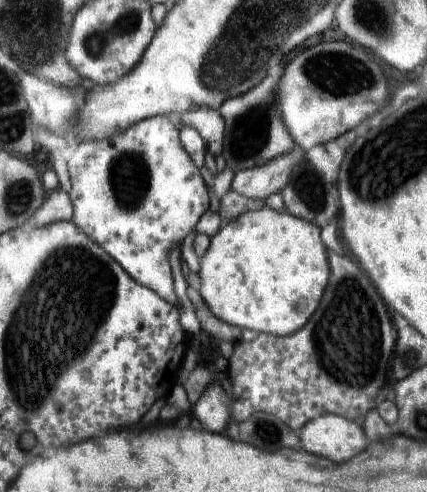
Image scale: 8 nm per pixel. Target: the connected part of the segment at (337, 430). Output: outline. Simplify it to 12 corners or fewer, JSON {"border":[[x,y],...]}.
{"border":[[320,415],[301,428],[306,452],[342,464],[368,446],[355,421]]}

